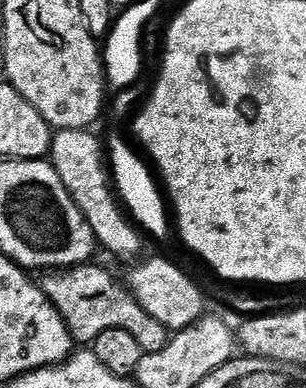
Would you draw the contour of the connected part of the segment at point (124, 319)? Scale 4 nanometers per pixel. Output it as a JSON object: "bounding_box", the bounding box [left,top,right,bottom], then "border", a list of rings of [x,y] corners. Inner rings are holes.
{"bounding_box":[42,264,170,354],"border":[[[85,264],[63,272],[52,272],[48,279],[42,282],[44,294],[58,308],[62,320],[68,326],[73,339],[77,343],[91,344],[102,332],[121,330],[130,332],[134,340],[143,348],[145,354],[162,352],[170,337],[168,327],[163,326],[142,304],[127,285],[119,286],[102,267],[97,264]]]}

